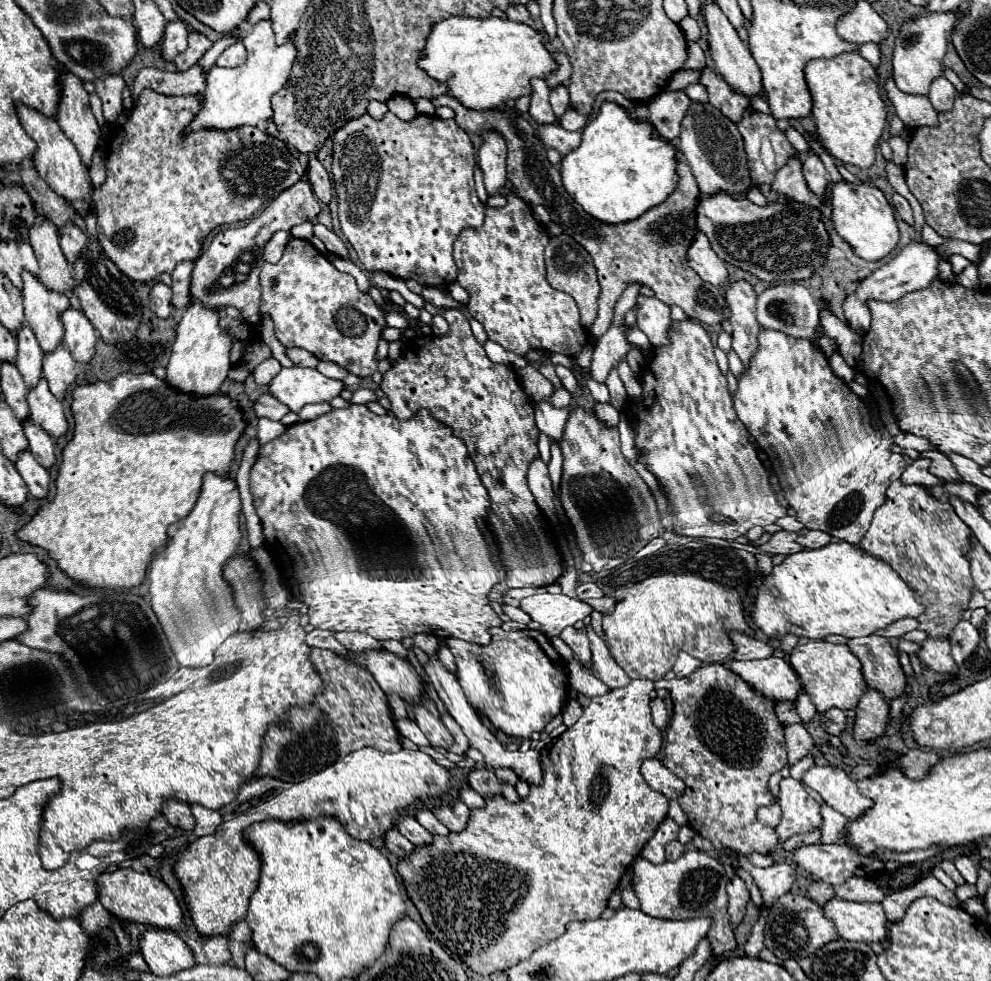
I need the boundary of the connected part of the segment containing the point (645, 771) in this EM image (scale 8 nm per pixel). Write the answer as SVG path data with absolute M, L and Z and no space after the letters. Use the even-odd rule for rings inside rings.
M657 758L645 760L641 766L641 774L653 790L661 792L669 800L677 800L685 792L685 782L677 778L671 770L667 770Z

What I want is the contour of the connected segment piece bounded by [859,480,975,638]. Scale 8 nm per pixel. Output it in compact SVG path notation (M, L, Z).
M895 480L887 490L885 504L877 508L859 548L887 560L893 570L915 588L917 598L923 600L927 608L925 614L917 618L919 630L931 638L947 638L969 608L967 604L975 590L967 556L971 542L969 526L955 514L949 502L933 498L921 484L907 486Z

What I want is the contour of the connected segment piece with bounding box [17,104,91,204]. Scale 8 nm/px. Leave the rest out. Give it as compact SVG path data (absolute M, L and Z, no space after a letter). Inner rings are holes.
M17 104L17 114L21 120L21 126L25 128L25 132L37 142L37 152L33 156L33 164L39 172L39 176L49 184L49 188L59 194L61 198L65 198L71 204L83 204L89 200L91 196L91 188L89 188L89 176L81 164L79 152L73 146L73 142L61 132L57 120L53 118L45 118L43 114L39 114L37 110L25 106L25 104Z

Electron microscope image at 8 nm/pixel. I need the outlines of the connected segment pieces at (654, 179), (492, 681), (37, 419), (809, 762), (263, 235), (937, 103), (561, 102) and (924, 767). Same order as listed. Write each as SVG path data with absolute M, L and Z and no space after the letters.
M605 102L599 116L583 128L583 142L561 162L565 190L593 218L607 224L635 220L661 204L677 186L677 148L653 136L651 122L631 118L617 102Z
M491 628L489 632L493 640L487 646L457 638L446 639L446 645L453 650L459 684L467 700L473 708L483 712L495 728L509 736L529 738L533 732L543 732L545 724L561 712L567 700L565 660L539 630L505 632Z
M41 378L39 384L33 390L29 390L27 402L29 402L29 408L31 408L31 420L33 420L33 424L41 426L53 438L59 438L59 436L63 436L67 432L69 424L65 420L63 406L51 394L47 380Z
M805 756L803 760L799 760L799 762L791 768L791 776L797 778L797 780L801 780L801 776L803 776L811 766L815 766L815 758L813 758L813 756Z
M299 180L285 192L281 192L257 218L247 222L245 226L227 228L215 234L207 250L199 260L195 260L195 268L191 274L191 300L203 302L205 306L233 306L241 312L243 320L249 320L253 328L261 326L261 286L259 286L259 268L263 264L263 248L271 240L277 230L291 230L305 220L313 220L319 214L319 202L311 190L309 180Z
M939 76L939 78L931 84L929 100L931 100L931 104L933 104L933 108L935 108L937 112L947 112L949 108L953 108L955 96L957 96L957 90L955 90L955 86L953 86L945 76Z
M557 86L555 90L551 90L551 106L553 106L553 112L557 116L557 120L553 124L559 126L559 118L563 116L563 112L569 108L569 92L567 88L563 86Z
M913 748L909 750L905 756L903 756L903 770L909 778L923 778L929 770L929 766L933 766L941 756L937 756L935 752L931 750L919 750L919 748Z

